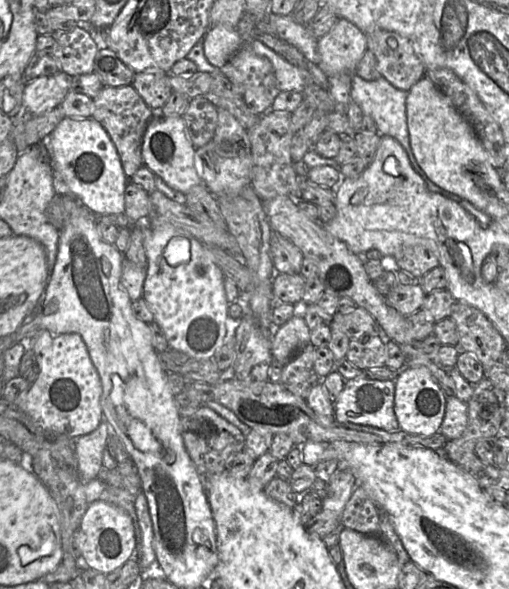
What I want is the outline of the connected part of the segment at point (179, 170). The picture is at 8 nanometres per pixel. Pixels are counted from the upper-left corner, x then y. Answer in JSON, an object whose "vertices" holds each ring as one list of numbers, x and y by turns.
{"vertices":[[156,113,149,122,142,143,144,165,175,190,186,194,193,186,203,184,195,167,195,151,183,117,160,117]]}

